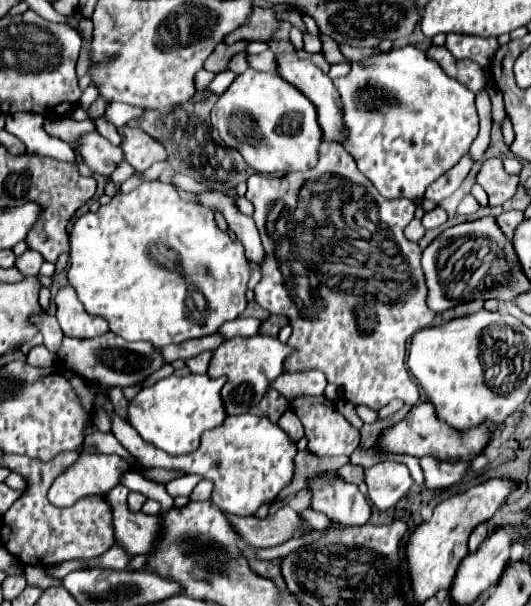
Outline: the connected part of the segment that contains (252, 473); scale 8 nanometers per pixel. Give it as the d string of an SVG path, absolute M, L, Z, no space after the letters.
M102 393L96 397L96 405L94 405L94 411L100 411L100 409L108 413L108 417L112 421L114 437L130 451L130 455L134 459L138 459L142 463L144 469L154 469L154 467L160 467L160 469L180 469L184 473L196 473L196 475L202 475L204 479L210 479L214 483L214 491L212 491L212 499L210 501L212 501L212 505L216 505L224 513L240 515L240 517L254 515L256 509L262 503L272 503L278 497L278 493L292 481L294 457L298 453L296 451L296 443L292 443L292 439L278 425L270 423L264 417L254 417L250 413L238 415L238 417L226 417L224 425L204 433L204 437L200 439L200 449L196 449L196 453L188 453L184 457L168 457L168 453L160 453L160 449L148 445L140 435L136 435L136 429L132 429L132 425L128 425L126 419L122 419L120 415L114 413L114 407L112 407L110 399L106 395L102 395Z

